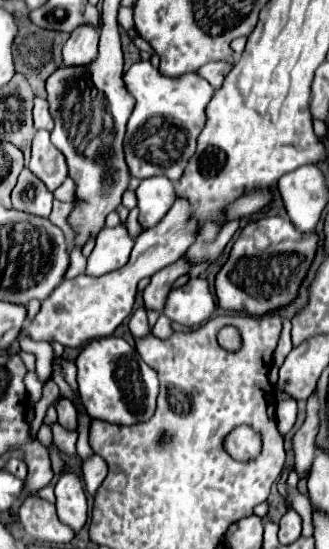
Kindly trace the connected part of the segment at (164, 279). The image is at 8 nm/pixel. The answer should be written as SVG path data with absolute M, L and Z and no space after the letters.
M178 259L176 263L164 267L162 271L158 271L156 275L152 275L150 285L144 289L144 307L146 311L162 311L164 303L168 299L168 293L174 285L174 281L190 271L190 263Z

